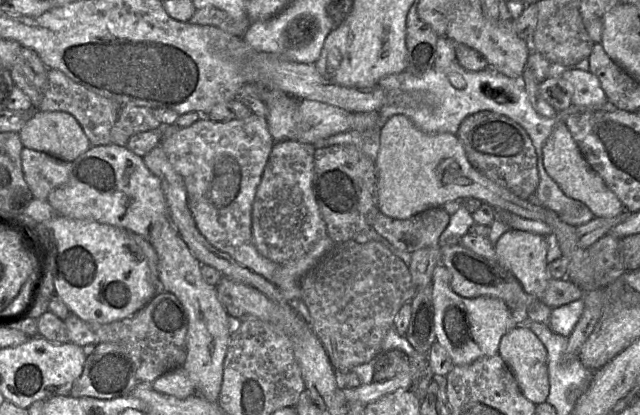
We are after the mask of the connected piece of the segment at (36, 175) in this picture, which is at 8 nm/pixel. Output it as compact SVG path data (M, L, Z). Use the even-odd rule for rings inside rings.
M26 147L21 160L25 180L34 198L47 200L51 191L68 181L72 162Z

